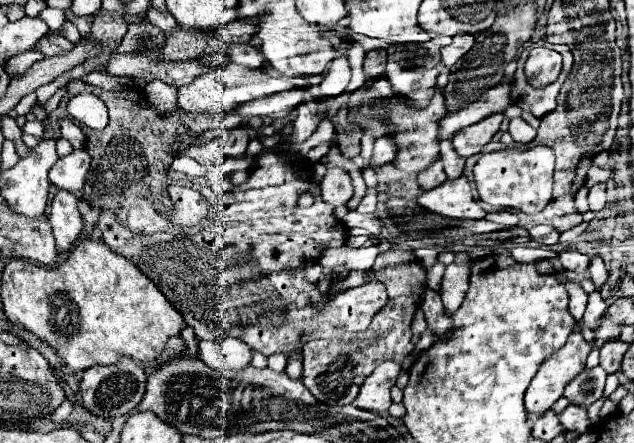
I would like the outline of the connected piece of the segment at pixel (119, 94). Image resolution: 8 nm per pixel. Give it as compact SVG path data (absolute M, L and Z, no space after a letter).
M80 79L68 83L68 91L62 97L60 105L42 121L44 123L44 137L58 139L58 119L70 117L66 113L66 103L78 95L78 93L94 93L100 97L110 115L110 123L96 131L86 125L82 125L86 135L86 151L92 155L90 173L84 185L84 201L92 207L100 209L114 209L116 217L122 225L126 225L134 233L158 233L158 231L170 231L178 233L180 227L172 227L166 217L160 213L168 211L170 199L168 199L168 185L172 183L166 175L170 163L174 161L178 149L186 149L194 137L208 129L220 128L222 117L219 114L207 115L204 113L190 113L190 111L172 111L172 113L158 113L156 107L148 103L148 97L140 85L132 85L122 91L104 91L100 87L88 85Z

